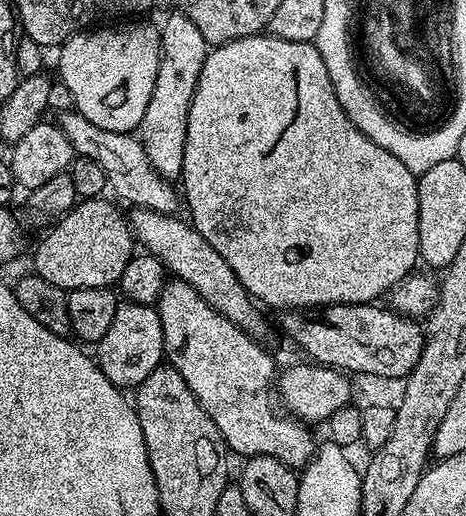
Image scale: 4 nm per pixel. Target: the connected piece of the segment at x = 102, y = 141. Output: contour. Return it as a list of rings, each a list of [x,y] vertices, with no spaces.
[[[77,110],[61,113],[56,123],[64,130],[64,134],[68,134],[68,142],[72,142],[77,155],[90,158],[98,164],[106,175],[109,191],[114,191],[119,196],[119,201],[127,200],[127,205],[157,212],[174,214],[179,211],[179,189],[171,181],[165,180],[156,170],[156,166],[152,166],[152,162],[148,162],[148,154],[144,154],[144,146],[137,135],[100,130],[100,126],[88,122],[88,118],[84,118]]]

